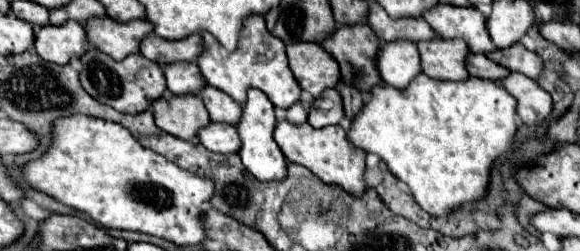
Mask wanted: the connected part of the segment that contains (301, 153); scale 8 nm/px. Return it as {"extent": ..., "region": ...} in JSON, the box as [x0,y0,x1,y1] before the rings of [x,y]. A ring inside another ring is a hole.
{"extent":[274,121,370,197],"region":[[[278,121],[274,139],[290,163],[298,163],[298,165],[310,169],[324,183],[340,185],[344,191],[348,191],[354,197],[362,197],[370,189],[366,183],[366,175],[364,175],[366,173],[364,155],[354,153],[352,145],[346,139],[346,131],[340,125],[314,129],[308,123],[306,125],[290,125],[286,121]]]}

